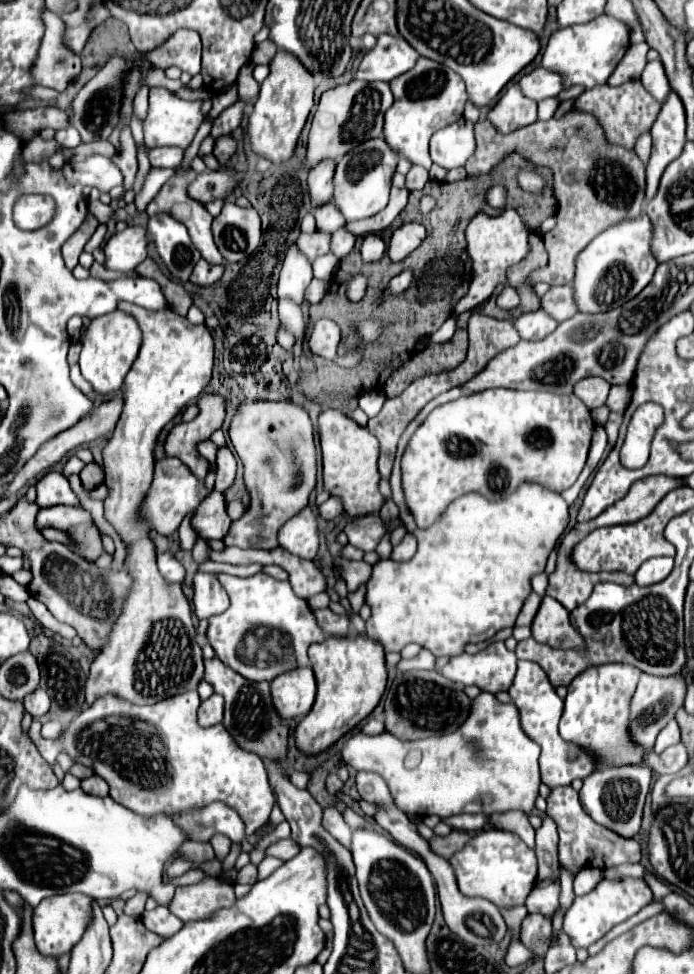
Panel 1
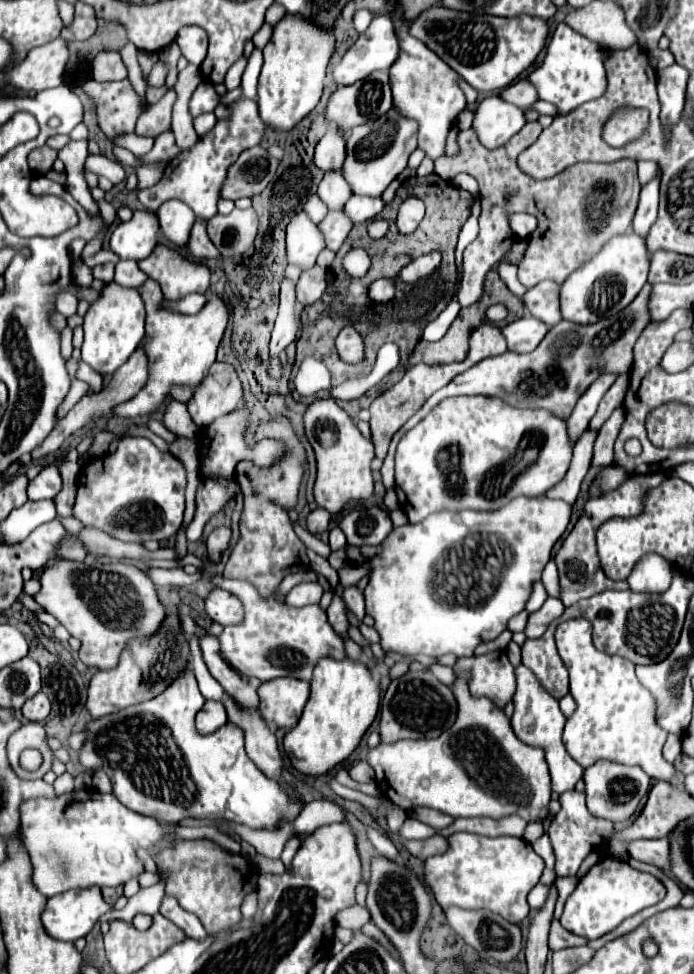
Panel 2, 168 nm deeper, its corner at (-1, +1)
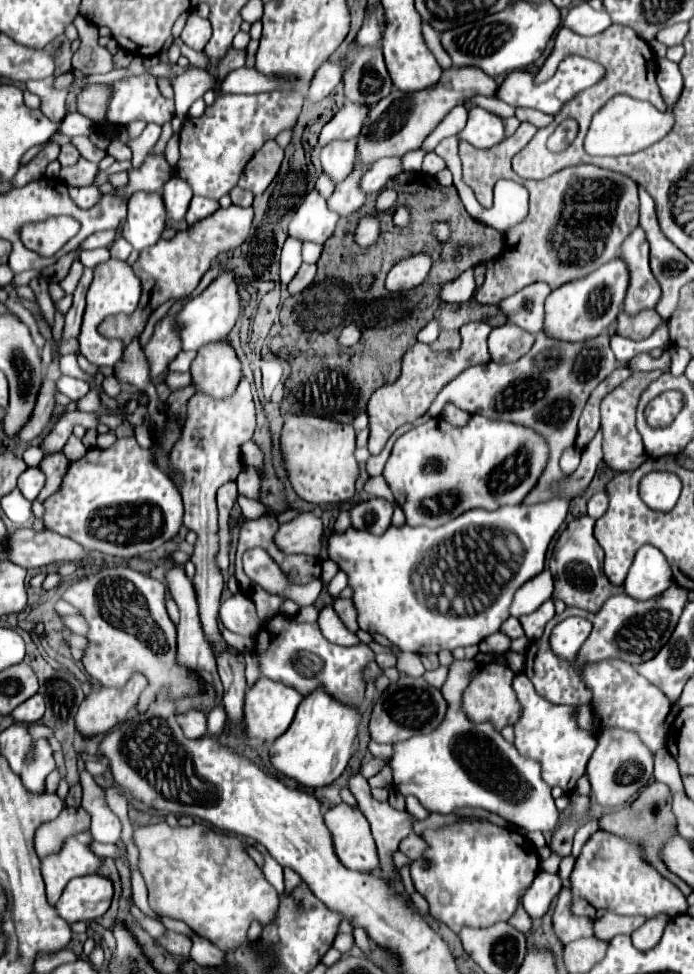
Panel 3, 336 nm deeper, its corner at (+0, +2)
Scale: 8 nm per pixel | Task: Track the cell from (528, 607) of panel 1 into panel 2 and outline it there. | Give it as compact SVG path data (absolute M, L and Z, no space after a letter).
M523 610L523 612L519 612L517 616L513 616L511 620L509 620L509 626L507 626L507 630L511 630L511 632L523 632L525 630L525 624L527 624L527 612Z

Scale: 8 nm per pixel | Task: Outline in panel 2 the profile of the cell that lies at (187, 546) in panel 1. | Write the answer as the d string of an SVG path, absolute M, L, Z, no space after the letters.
M215 362L209 376L195 386L193 396L187 402L193 422L201 428L215 418L229 414L243 400L243 386L235 368L227 362Z

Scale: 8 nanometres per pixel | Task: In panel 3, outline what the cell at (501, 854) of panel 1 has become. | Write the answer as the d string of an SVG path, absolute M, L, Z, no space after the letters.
M454 823L436 831L426 831L422 837L430 841L430 851L426 849L426 855L412 861L412 881L416 891L428 901L430 915L446 923L454 933L458 933L462 925L486 927L508 921L520 907L522 891L532 885L540 871L540 857L534 843L510 827L498 827L494 823Z

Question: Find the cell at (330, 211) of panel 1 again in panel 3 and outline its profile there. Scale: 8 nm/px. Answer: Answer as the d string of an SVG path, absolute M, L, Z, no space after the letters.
M332 141L332 145L326 145L320 153L322 159L322 169L324 173L338 185L342 183L352 171L354 171L354 163L356 163L356 149L354 149L354 141L346 141L346 143L338 143Z

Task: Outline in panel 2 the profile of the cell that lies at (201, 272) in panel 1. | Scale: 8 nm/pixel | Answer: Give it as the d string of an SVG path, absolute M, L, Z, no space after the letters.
M195 220L193 228L191 228L191 238L189 238L189 248L193 252L195 258L219 258L219 250L213 246L213 242L207 236L205 230L207 222L199 222Z

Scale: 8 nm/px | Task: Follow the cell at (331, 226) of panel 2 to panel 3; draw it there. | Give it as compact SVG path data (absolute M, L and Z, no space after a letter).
M356 163L354 173L346 181L336 185L332 197L328 199L328 207L334 213L338 213L338 217L342 217L342 219L350 217L352 213L356 213L364 205L362 191L358 189L358 177L362 177L362 173L366 173L366 169L362 169L362 165Z

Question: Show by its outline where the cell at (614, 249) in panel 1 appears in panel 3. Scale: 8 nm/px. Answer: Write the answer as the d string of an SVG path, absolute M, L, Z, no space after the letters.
M620 255L604 263L590 275L560 285L546 299L544 331L562 341L584 341L584 339L596 337L600 331L604 331L616 321L620 307L624 303L628 285L630 285L630 271L626 261Z

